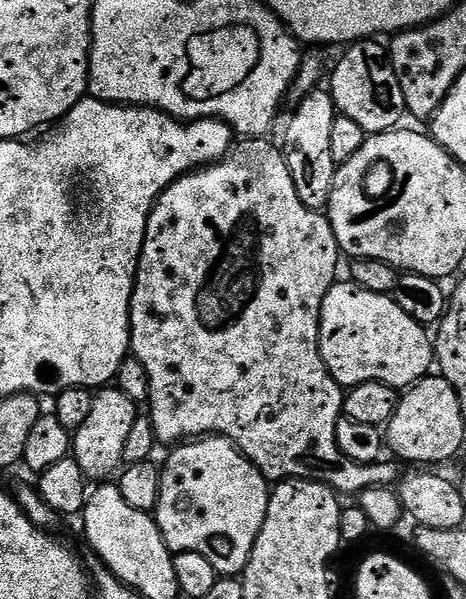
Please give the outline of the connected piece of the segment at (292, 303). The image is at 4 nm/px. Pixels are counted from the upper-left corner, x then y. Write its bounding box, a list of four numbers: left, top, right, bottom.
[130,137,400,497]

